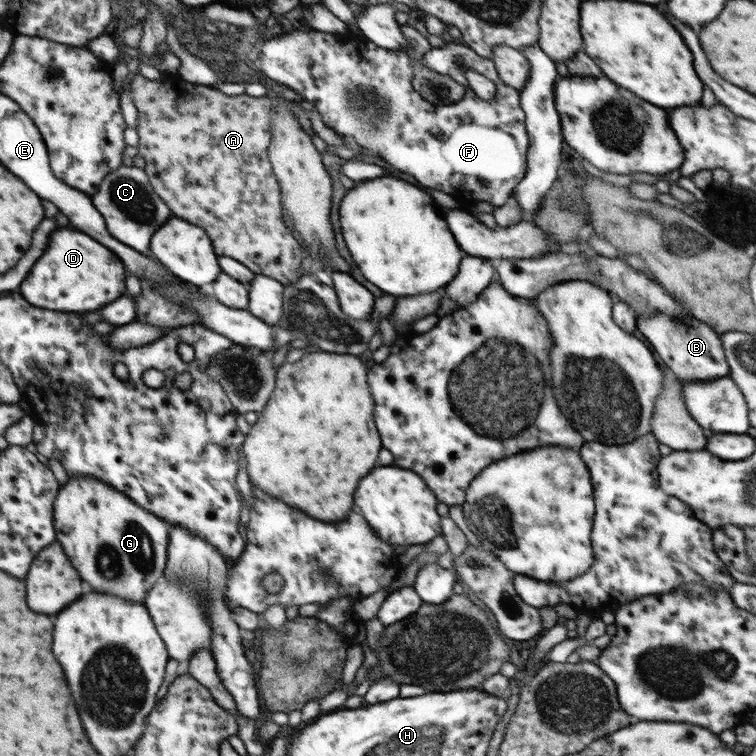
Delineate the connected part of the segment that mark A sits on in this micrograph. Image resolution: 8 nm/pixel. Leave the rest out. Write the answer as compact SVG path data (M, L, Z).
M136 74L129 86L122 90L132 95L138 109L135 129L140 137L138 154L146 161L144 171L172 214L192 224L200 224L212 238L218 256L239 260L257 275L269 276L284 286L298 282L303 275L303 247L282 220L278 179L268 158L271 102L264 97L252 98L246 93L226 96L214 86L192 84L178 74L165 75L160 80Z

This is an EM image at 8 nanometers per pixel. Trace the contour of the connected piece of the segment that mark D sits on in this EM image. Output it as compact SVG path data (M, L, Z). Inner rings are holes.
M58 228L50 234L48 248L32 266L20 286L20 292L24 292L24 299L38 308L83 314L98 311L108 302L116 300L126 290L124 280L126 268L112 250L80 230Z

